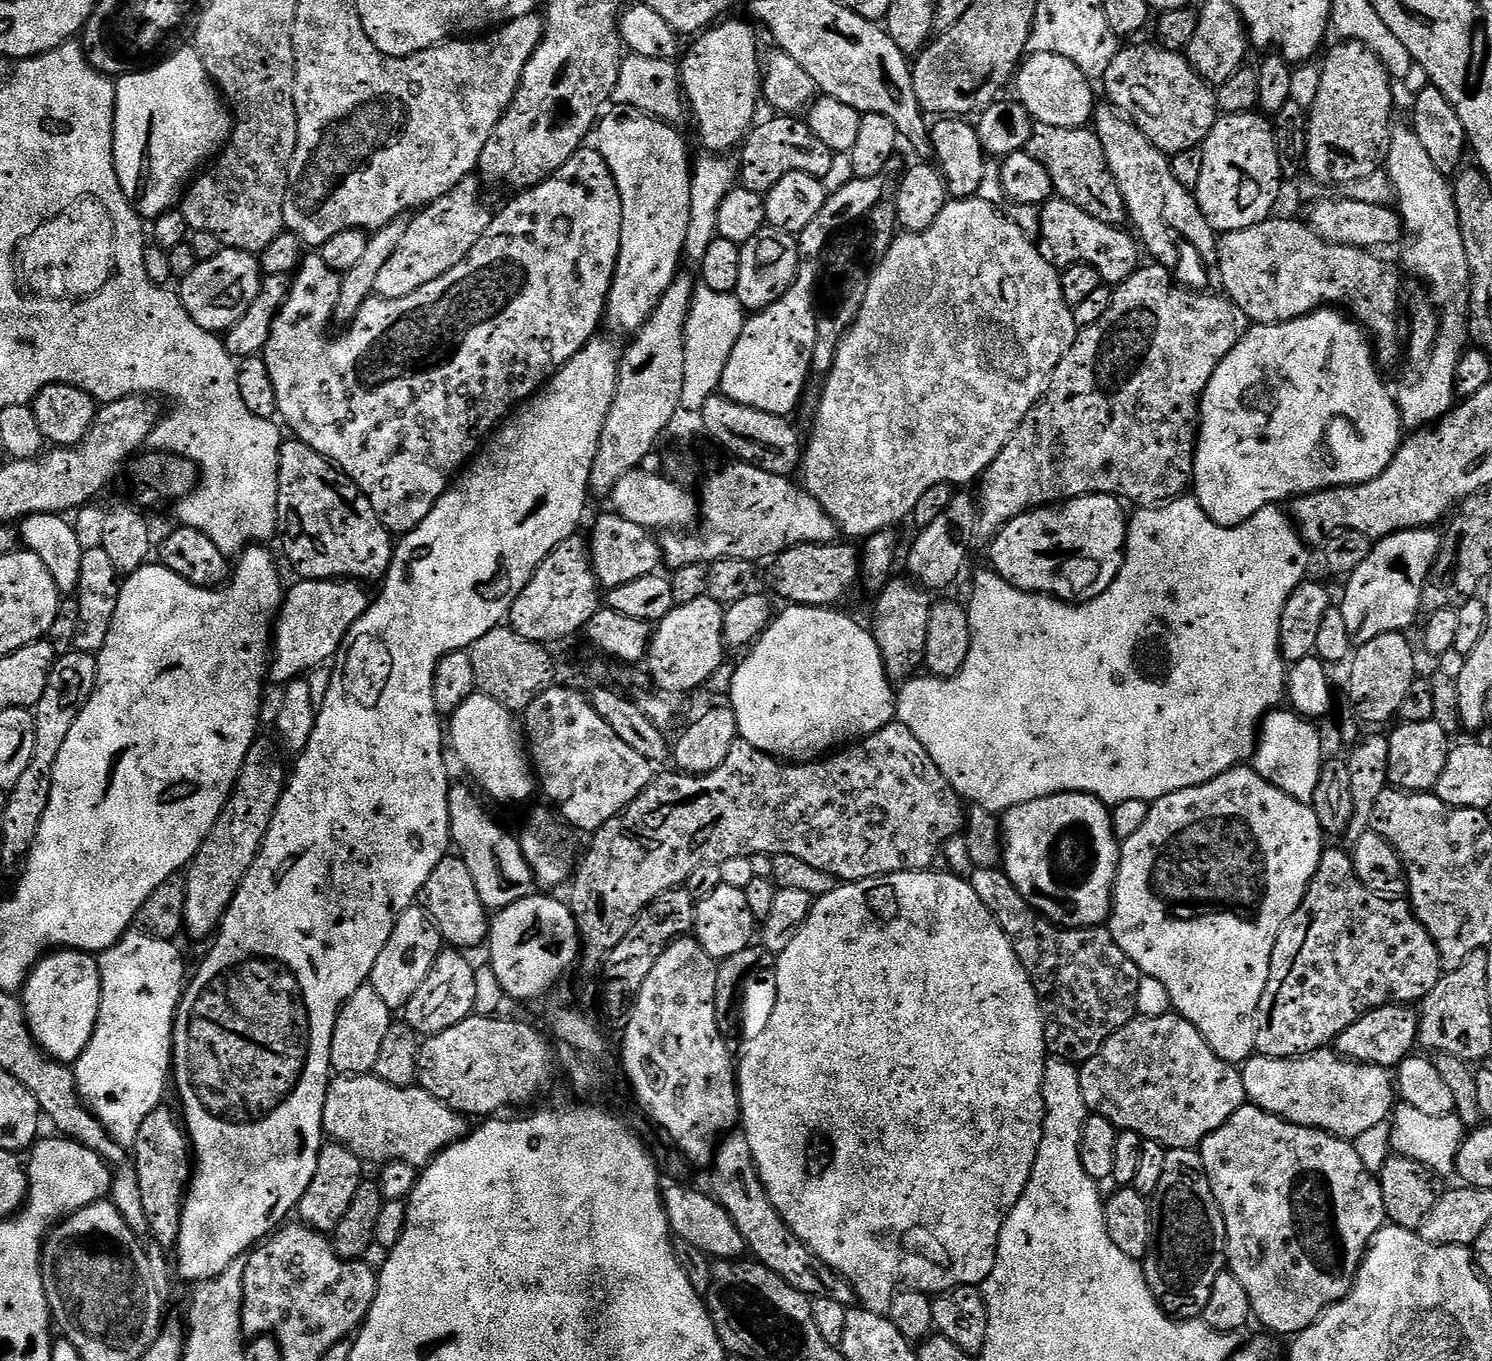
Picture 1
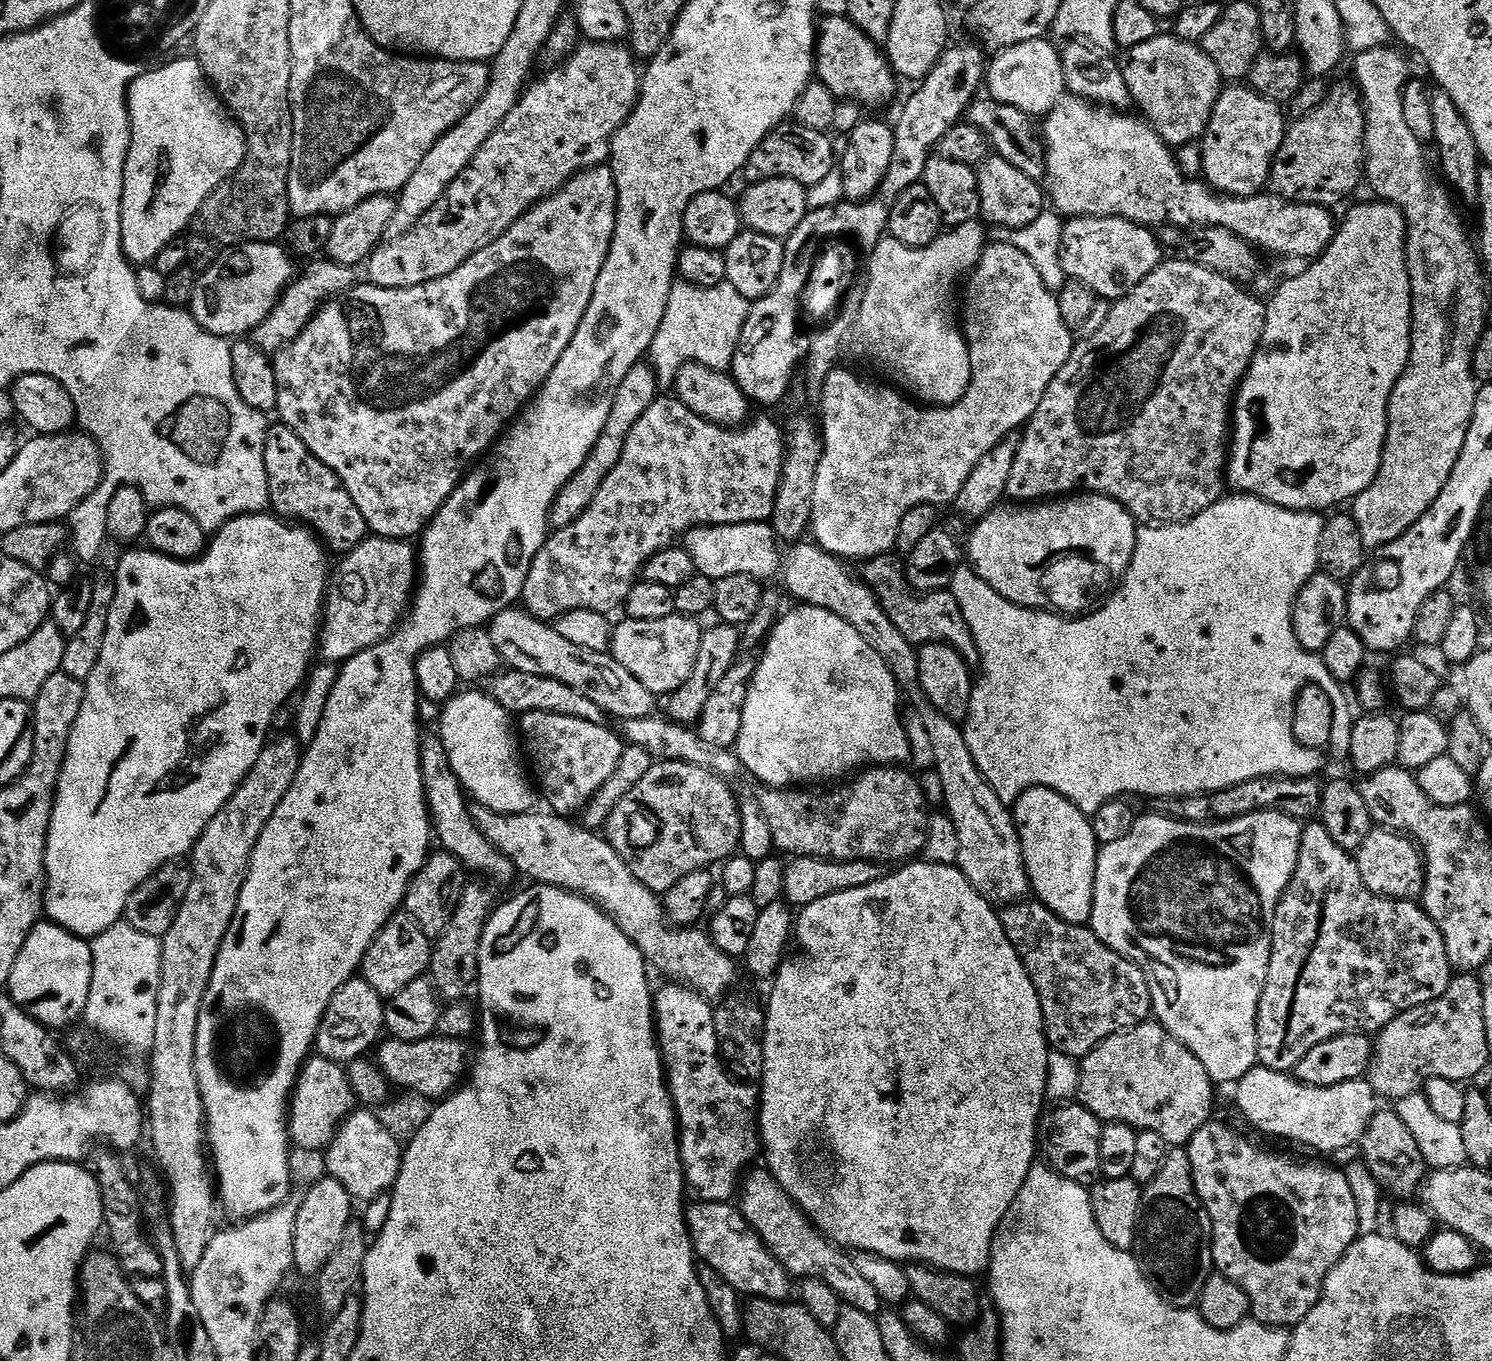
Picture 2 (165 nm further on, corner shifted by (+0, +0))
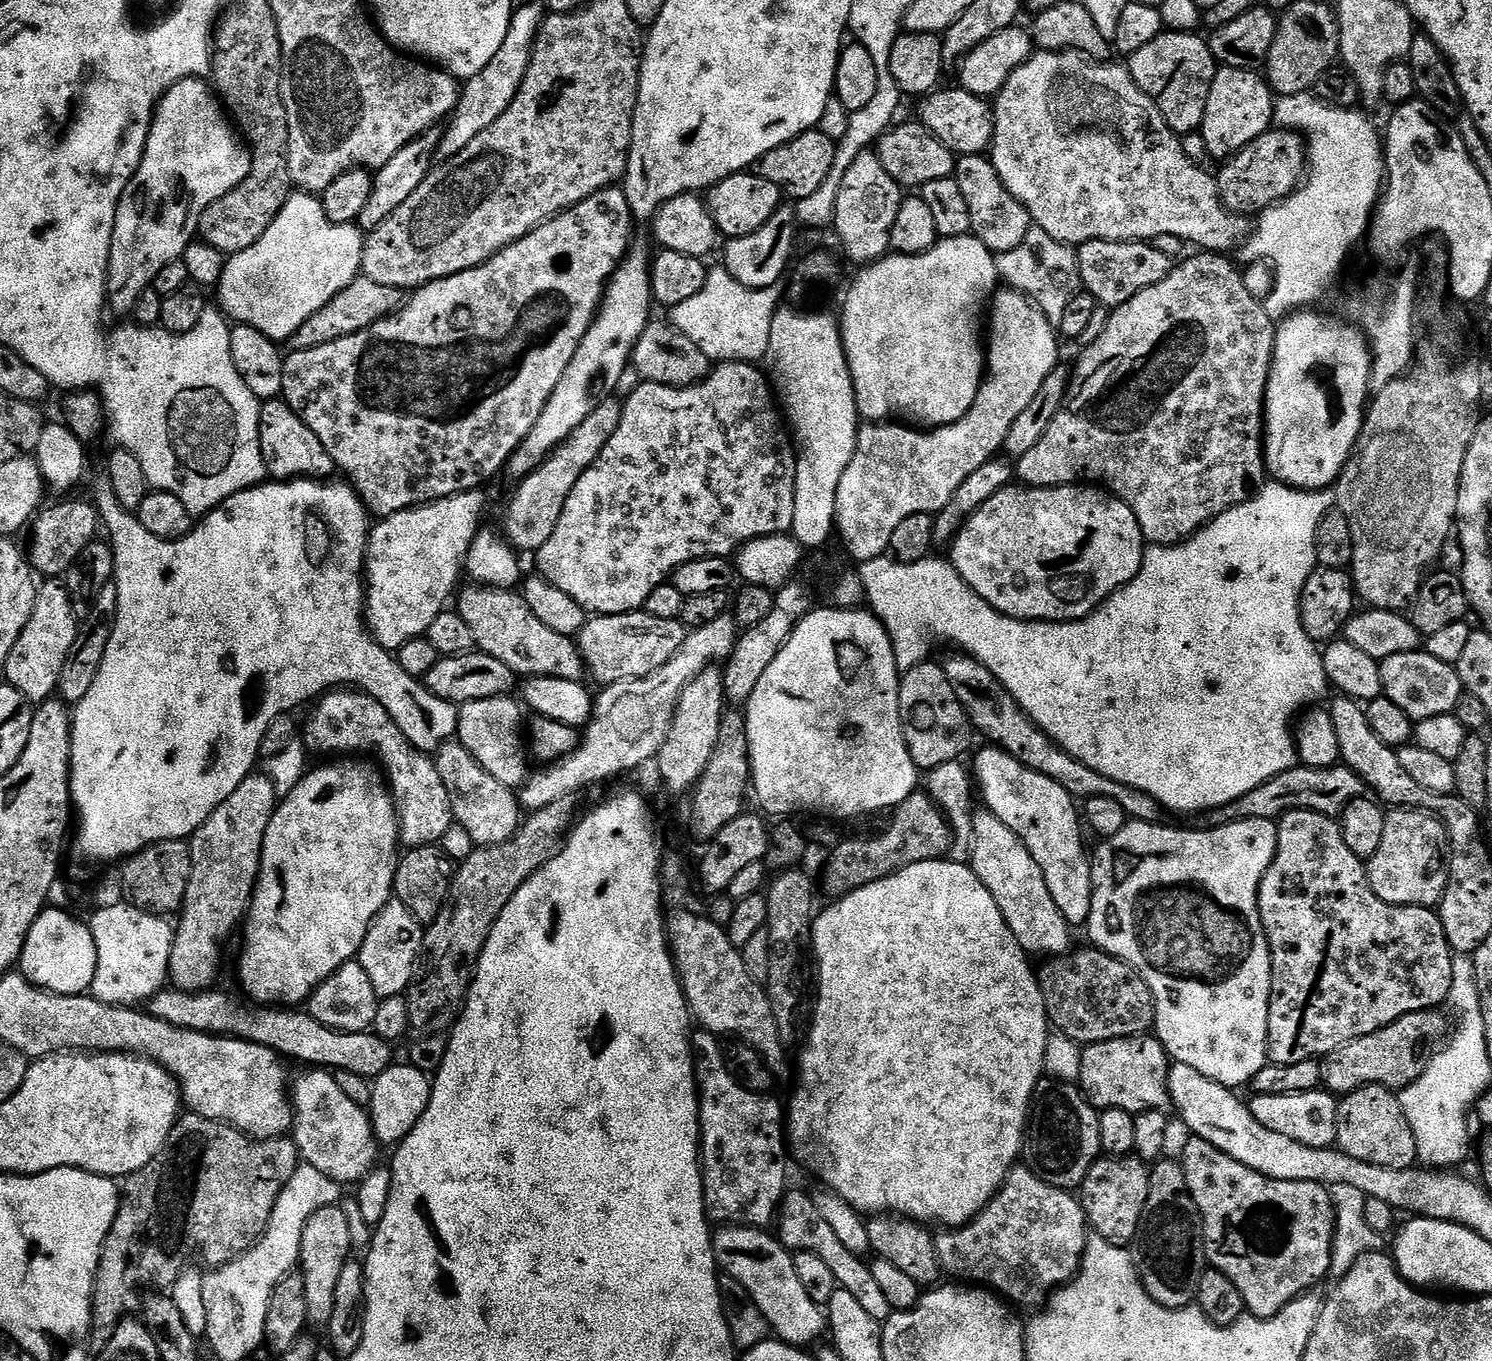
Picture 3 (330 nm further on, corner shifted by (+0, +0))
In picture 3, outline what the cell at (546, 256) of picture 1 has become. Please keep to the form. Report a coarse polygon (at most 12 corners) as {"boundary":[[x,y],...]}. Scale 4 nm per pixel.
{"boundary":[[603,188],[285,355],[373,517],[483,489],[633,243]]}

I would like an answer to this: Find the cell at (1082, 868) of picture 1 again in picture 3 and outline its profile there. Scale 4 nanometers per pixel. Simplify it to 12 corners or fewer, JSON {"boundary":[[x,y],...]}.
{"boundary":[[995,746],[974,780],[1030,850],[1070,926],[1087,925],[1092,862],[1077,801]]}

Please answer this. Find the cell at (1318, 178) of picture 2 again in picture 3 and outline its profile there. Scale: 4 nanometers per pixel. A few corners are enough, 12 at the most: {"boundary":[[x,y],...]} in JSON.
{"boundary":[[1263,132],[1215,173],[1224,207],[1255,217],[1300,187],[1301,133]]}

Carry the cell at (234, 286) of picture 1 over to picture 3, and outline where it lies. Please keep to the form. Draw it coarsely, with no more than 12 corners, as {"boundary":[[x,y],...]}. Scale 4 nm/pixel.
{"boundary":[[297,191],[227,257],[229,321],[287,342],[361,275],[365,233]]}

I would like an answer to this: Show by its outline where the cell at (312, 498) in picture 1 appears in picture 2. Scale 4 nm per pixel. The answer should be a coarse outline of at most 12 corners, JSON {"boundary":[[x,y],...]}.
{"boundary":[[276,422],[264,461],[275,515],[325,549],[369,539],[338,474]]}

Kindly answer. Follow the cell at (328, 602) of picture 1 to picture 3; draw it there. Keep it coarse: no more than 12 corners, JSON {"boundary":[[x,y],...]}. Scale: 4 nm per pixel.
{"boundary":[[459,492],[371,525],[364,611],[395,654],[449,607],[482,528]]}

